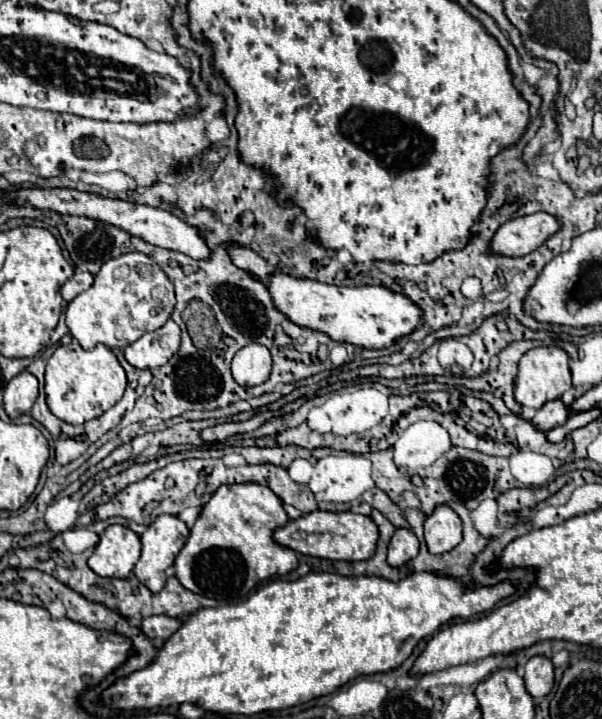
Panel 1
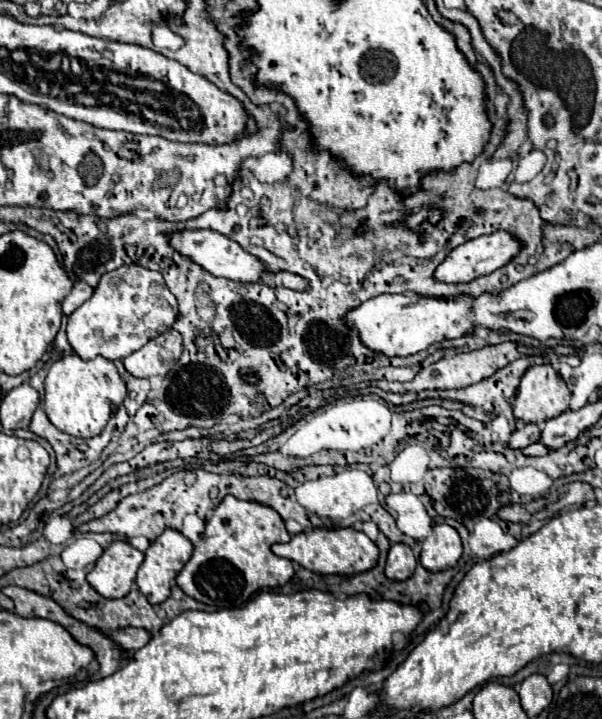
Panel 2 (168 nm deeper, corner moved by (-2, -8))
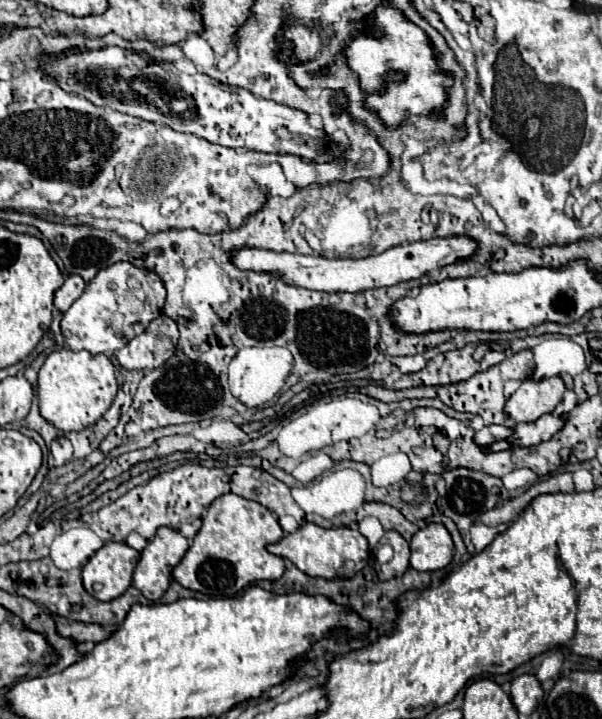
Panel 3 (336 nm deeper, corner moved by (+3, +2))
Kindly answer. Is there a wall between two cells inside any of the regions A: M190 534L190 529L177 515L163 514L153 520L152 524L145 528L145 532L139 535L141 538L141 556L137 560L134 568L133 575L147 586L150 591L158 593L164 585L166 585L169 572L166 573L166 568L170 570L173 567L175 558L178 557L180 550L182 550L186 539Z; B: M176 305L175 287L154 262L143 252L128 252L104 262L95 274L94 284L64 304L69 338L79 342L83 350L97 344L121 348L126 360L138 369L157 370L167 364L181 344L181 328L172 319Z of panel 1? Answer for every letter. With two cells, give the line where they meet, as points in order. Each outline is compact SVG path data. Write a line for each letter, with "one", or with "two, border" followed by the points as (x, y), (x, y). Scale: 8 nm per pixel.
A: one
B: two, border (170, 316), (160, 327), (144, 333), (123, 349)

